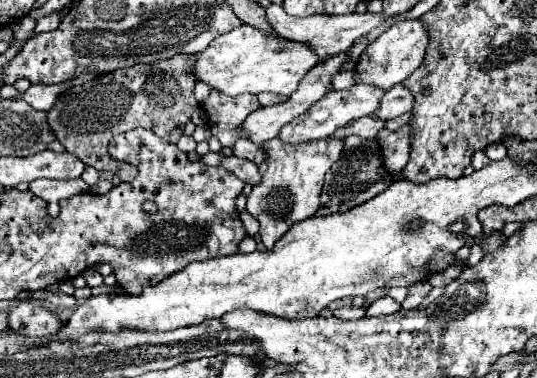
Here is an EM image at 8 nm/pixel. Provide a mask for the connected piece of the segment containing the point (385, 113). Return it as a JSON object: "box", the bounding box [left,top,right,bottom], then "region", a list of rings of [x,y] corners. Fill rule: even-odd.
{"box":[376,84,414,120],"region":[[[398,84],[398,86],[392,86],[382,96],[382,102],[380,102],[376,116],[382,120],[392,120],[404,112],[410,112],[412,108],[414,108],[414,96],[402,84]]]}

